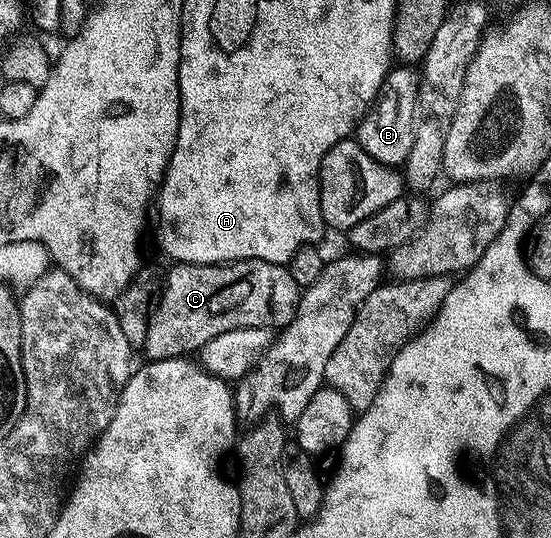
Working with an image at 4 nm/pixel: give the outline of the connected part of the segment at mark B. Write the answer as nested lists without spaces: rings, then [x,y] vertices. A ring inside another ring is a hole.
[[[397,64],[383,80],[381,91],[365,117],[357,123],[355,140],[372,158],[388,166],[404,167],[411,156],[411,144],[415,144],[417,127],[417,97],[421,87],[421,75],[412,65]]]

